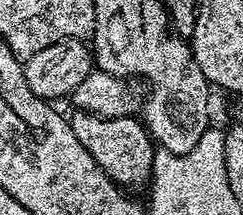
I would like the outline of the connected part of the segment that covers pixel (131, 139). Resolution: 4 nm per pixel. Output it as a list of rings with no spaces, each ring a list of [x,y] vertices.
[[[75,110],[73,114],[69,116],[69,121],[72,133],[76,133],[76,141],[80,141],[80,145],[84,145],[88,153],[92,153],[92,161],[96,161],[100,169],[104,169],[113,183],[123,189],[145,188],[149,184],[154,173],[156,144],[151,139],[145,122],[128,115],[101,119],[86,111]]]

